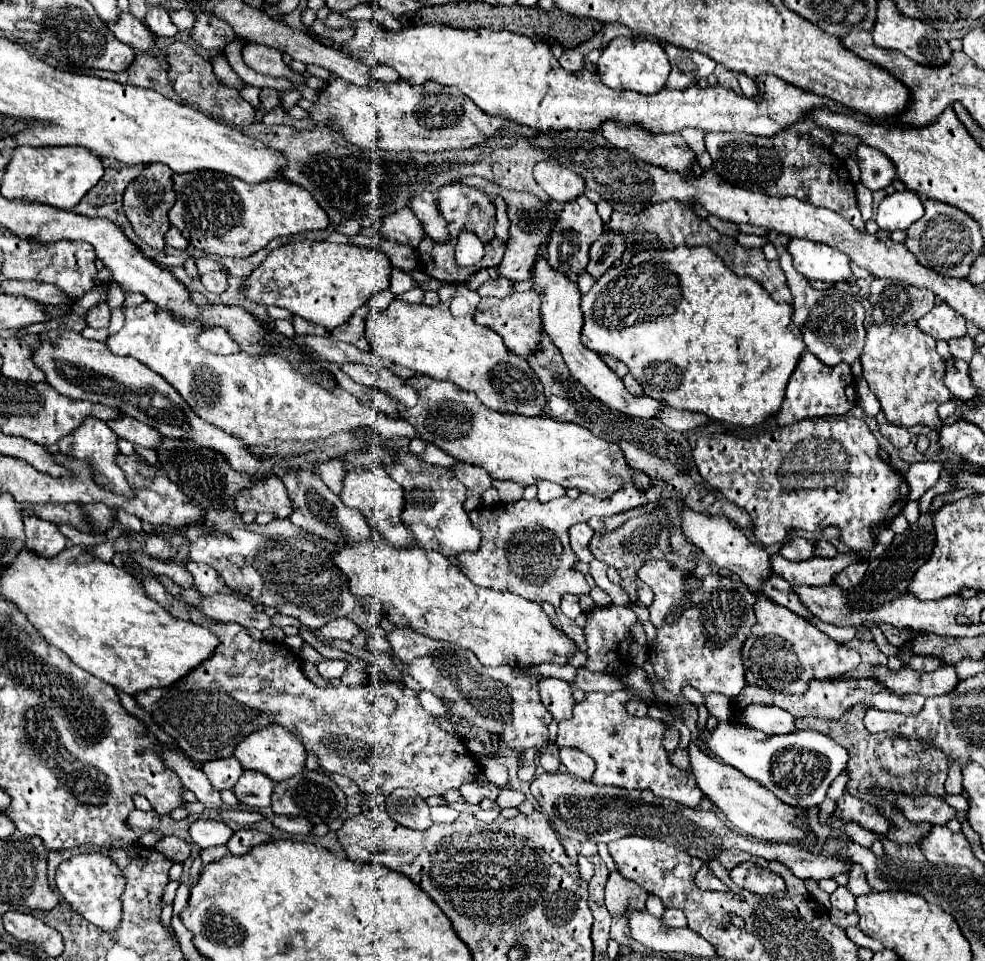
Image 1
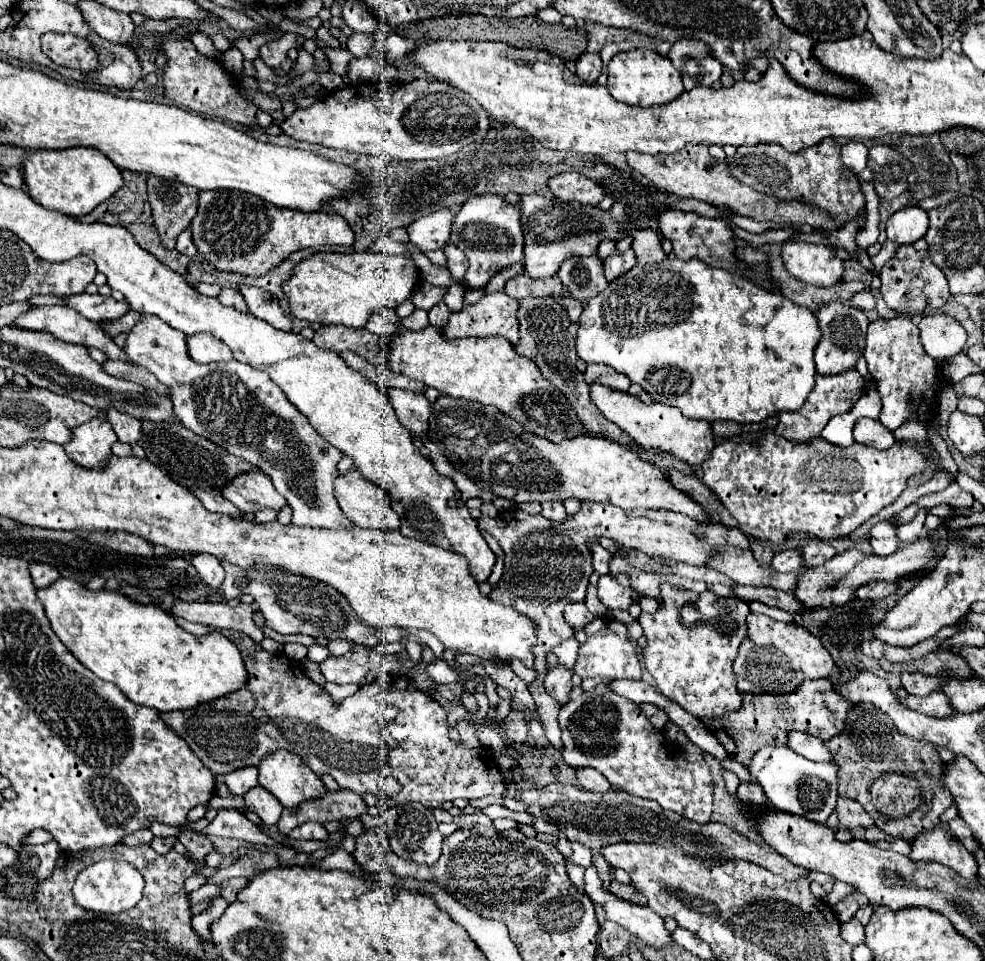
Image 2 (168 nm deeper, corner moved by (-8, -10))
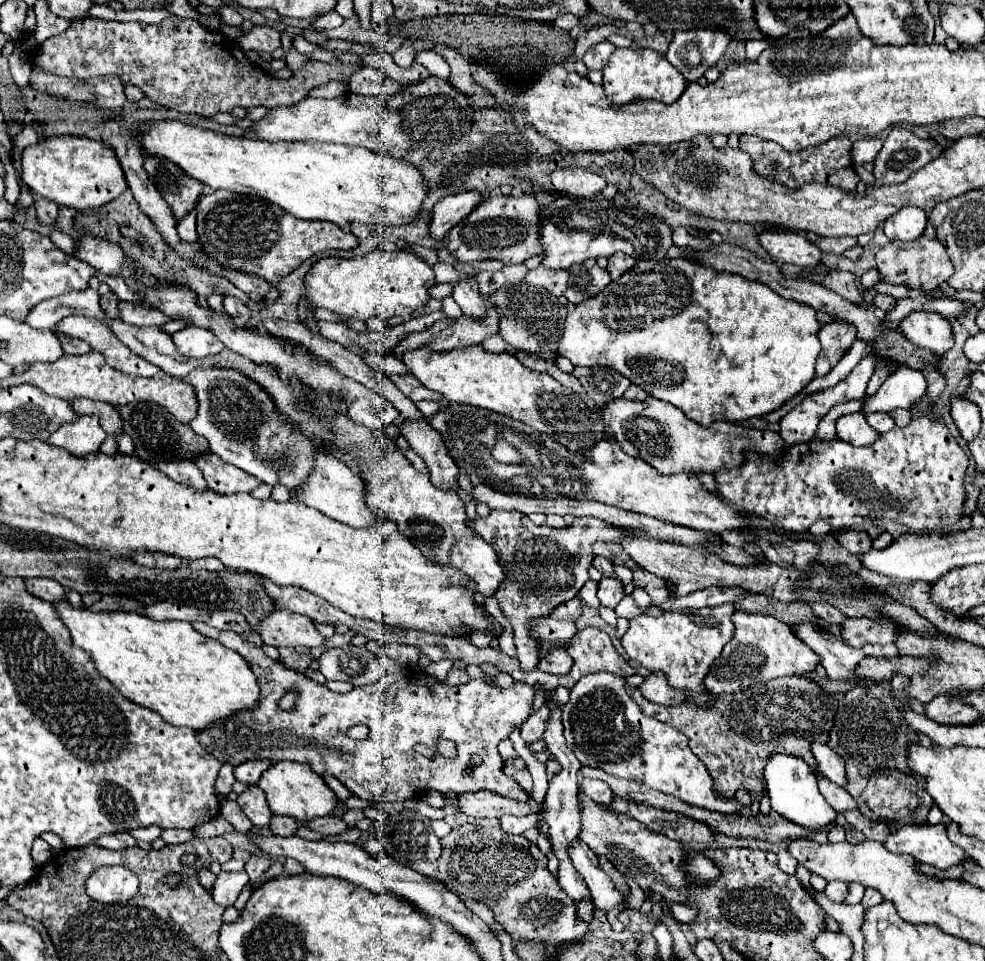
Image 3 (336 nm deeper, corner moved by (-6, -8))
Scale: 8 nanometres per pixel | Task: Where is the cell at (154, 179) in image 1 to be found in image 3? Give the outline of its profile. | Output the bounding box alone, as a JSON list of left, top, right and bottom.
[145,158,203,220]

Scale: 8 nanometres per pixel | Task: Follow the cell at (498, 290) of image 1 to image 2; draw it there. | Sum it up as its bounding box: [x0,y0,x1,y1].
[505,276,563,300]

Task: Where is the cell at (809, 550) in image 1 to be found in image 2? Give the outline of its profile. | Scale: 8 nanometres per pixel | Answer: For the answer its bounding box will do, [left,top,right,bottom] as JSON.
[769,550,803,572]

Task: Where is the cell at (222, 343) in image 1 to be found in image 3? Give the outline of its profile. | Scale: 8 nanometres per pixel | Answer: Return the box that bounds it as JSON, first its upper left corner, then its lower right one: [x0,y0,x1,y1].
[171,326,225,360]

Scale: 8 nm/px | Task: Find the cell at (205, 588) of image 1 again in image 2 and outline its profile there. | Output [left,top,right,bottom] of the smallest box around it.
[191,554,225,590]

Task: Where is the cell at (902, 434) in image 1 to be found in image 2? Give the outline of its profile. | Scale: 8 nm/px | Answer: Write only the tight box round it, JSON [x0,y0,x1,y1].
[853,418,895,450]

